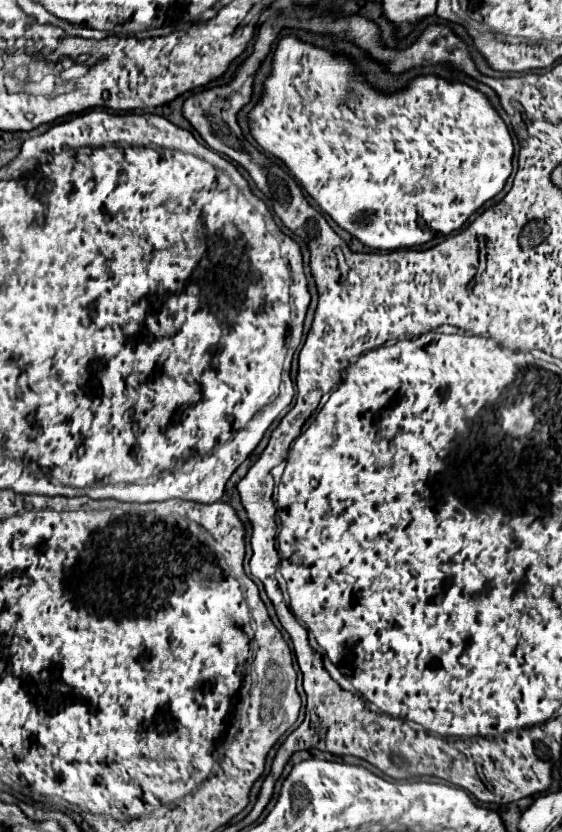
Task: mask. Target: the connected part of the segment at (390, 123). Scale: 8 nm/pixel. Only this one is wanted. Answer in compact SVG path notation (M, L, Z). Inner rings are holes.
M286 36L278 42L278 48L274 52L272 62L272 74L266 80L266 94L262 100L254 106L250 114L250 128L256 142L274 158L280 158L290 172L296 176L300 186L316 200L316 204L344 230L348 230L354 238L358 238L362 244L374 248L374 250L398 250L398 248L412 248L426 244L434 236L448 236L454 230L460 230L464 222L490 198L494 198L506 184L506 178L512 172L512 156L514 156L514 144L510 138L510 132L504 124L504 120L498 116L498 112L488 104L488 98L462 84L462 82L448 82L438 76L417 76L406 88L394 93L380 92L366 82L363 75L354 73L354 62L348 62L346 58L334 56L328 50L310 46L300 42L296 36Z

